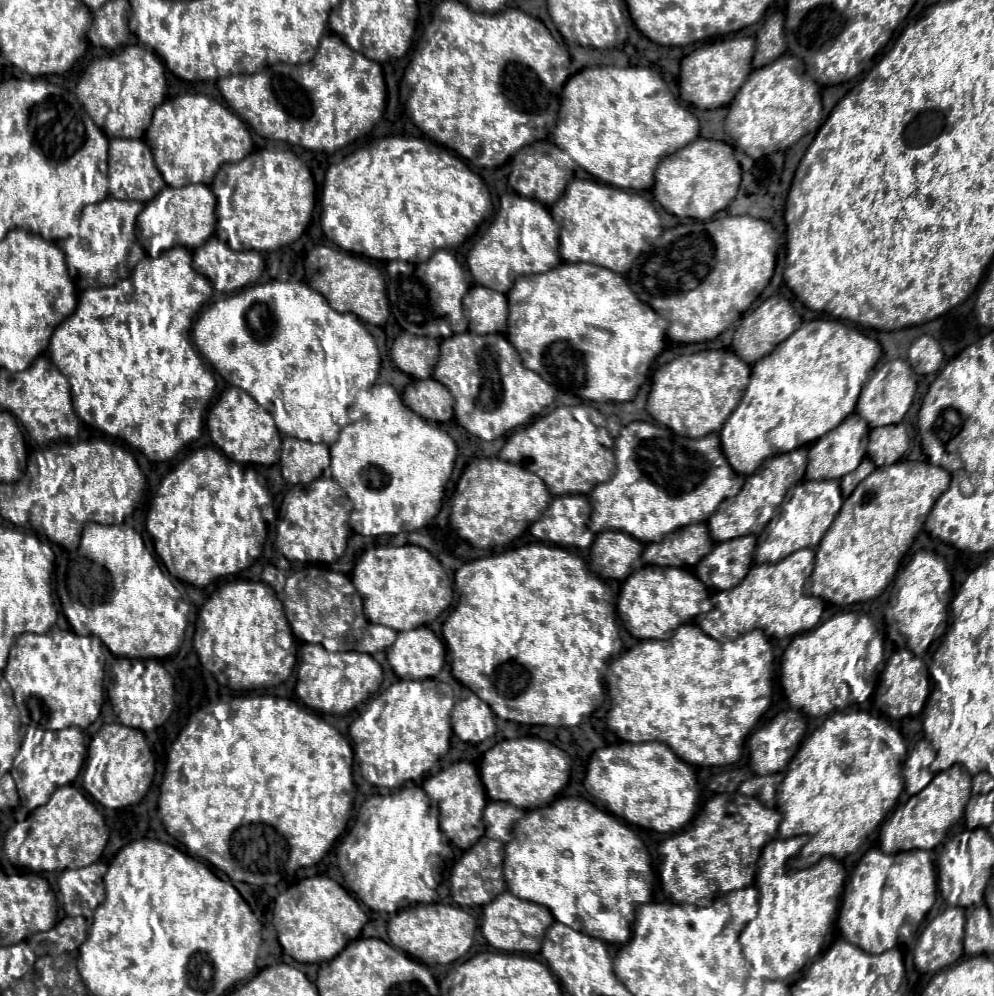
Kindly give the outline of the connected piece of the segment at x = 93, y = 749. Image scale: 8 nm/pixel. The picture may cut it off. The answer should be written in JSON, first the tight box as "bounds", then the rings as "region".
{"bounds":[82,723,153,809],"region":[[[121,723],[103,725],[92,738],[82,773],[83,789],[107,809],[121,809],[139,803],[149,791],[153,779],[153,755],[143,731]]]}

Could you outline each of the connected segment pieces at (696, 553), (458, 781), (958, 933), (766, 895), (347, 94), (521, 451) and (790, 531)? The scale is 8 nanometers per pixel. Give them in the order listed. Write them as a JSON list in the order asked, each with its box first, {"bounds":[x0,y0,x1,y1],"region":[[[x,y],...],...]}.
[{"bounds":[643,523,715,567],"region":[[[697,523],[669,533],[663,541],[649,543],[643,551],[643,559],[649,565],[661,567],[693,567],[713,547],[715,543],[709,537],[707,525]]]},{"bounds":[423,761,487,849],"region":[[[457,761],[443,767],[438,773],[424,779],[423,789],[433,801],[439,803],[441,831],[449,837],[449,841],[455,847],[469,849],[485,833],[481,813],[487,805],[487,797],[485,797],[485,789],[475,765],[467,761]]]},{"bounds":[915,907,963,973],"region":[[[947,907],[921,931],[915,943],[915,967],[921,973],[935,973],[963,957],[963,907]]]},{"bounds":[741,835,845,979],"region":[[[807,835],[773,839],[759,859],[755,889],[759,891],[759,913],[741,933],[741,949],[755,979],[785,979],[809,965],[821,951],[831,919],[837,913],[839,893],[845,883],[845,869],[835,859],[821,859],[803,869],[791,867],[791,859],[801,853]]]},{"bounds":[219,33,385,153],"region":[[[333,33],[323,37],[317,55],[313,57],[313,61],[303,63],[301,71],[299,65],[275,65],[255,75],[229,75],[219,79],[219,89],[229,107],[245,123],[249,123],[255,133],[267,139],[287,141],[309,151],[333,153],[341,149],[355,137],[371,131],[385,111],[385,81],[381,65],[363,57],[361,53],[355,53],[349,45],[341,41],[339,35]]]},{"bounds":[499,403,615,495],"region":[[[581,403],[573,407],[557,407],[555,411],[534,419],[527,427],[517,429],[506,441],[499,457],[511,463],[517,463],[543,479],[549,487],[551,495],[567,495],[581,493],[589,495],[597,483],[609,481],[615,473],[615,455],[613,455],[613,439],[606,429],[606,418],[594,407]]]},{"bounds":[755,480,843,563],"region":[[[839,480],[801,481],[795,487],[791,499],[781,505],[781,511],[765,527],[765,537],[761,537],[755,551],[755,563],[777,563],[797,549],[803,547],[815,549],[823,533],[839,513],[841,505],[843,505],[843,495]]]}]

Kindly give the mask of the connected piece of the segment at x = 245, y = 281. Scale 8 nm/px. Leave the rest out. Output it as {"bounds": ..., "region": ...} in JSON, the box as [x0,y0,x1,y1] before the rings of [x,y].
{"bounds":[193,237,263,293],"region":[[[211,237],[193,251],[193,269],[207,277],[217,291],[231,293],[259,279],[263,257],[259,251],[233,251],[227,243]]]}

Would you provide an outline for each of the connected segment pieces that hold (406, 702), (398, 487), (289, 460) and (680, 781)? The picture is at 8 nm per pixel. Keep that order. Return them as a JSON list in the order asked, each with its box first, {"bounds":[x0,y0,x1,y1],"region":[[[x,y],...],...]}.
[{"bounds":[349,679,453,789],"region":[[[435,679],[397,681],[373,697],[349,727],[355,761],[363,779],[377,787],[397,789],[405,781],[419,779],[429,771],[431,765],[449,751],[453,697],[453,689]]]},{"bounds":[331,380,457,537],"region":[[[376,380],[369,389],[347,393],[347,403],[337,401],[337,409],[331,405],[331,413],[337,413],[337,419],[343,419],[339,439],[331,445],[331,475],[353,501],[349,519],[353,531],[367,537],[397,535],[401,531],[425,527],[441,509],[443,491],[453,474],[457,457],[453,439],[440,424],[413,413],[401,403],[401,397],[391,385],[377,384]]]},{"bounds":[281,437,329,483],"region":[[[285,437],[281,445],[281,473],[289,483],[311,483],[329,467],[329,447],[303,439]]]},{"bounds":[585,741,699,833],"region":[[[659,741],[621,743],[597,749],[587,767],[585,789],[619,819],[657,833],[681,831],[691,819],[699,797],[695,769],[681,761],[669,745]]]}]

